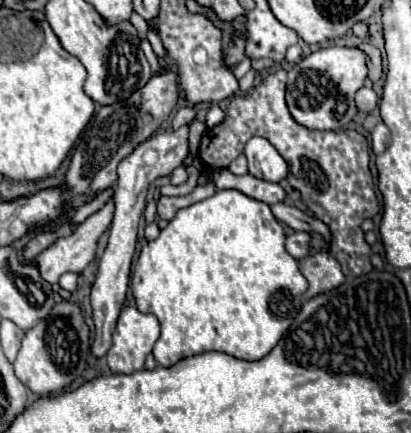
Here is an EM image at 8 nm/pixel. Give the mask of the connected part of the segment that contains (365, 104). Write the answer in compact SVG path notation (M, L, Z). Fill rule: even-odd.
M364 86L356 92L356 106L360 112L372 112L376 108L376 104L378 104L378 96L372 88Z

